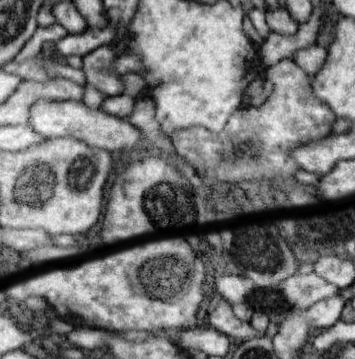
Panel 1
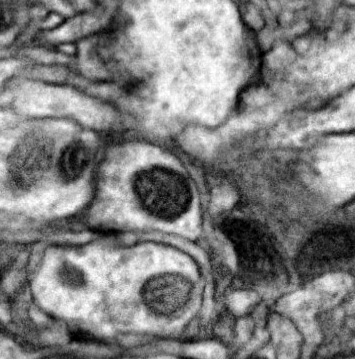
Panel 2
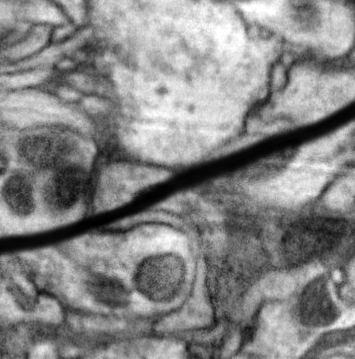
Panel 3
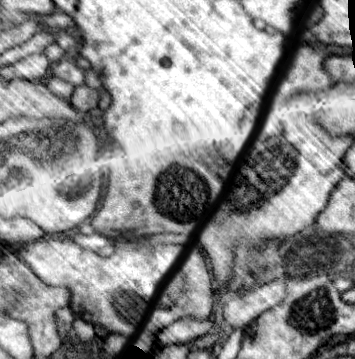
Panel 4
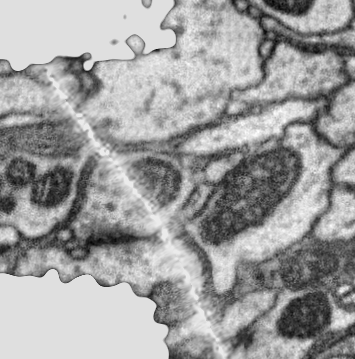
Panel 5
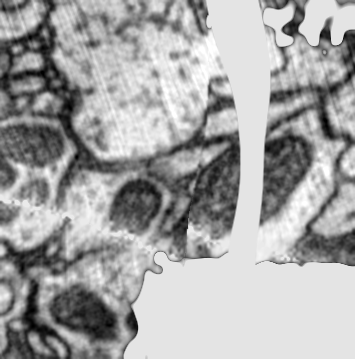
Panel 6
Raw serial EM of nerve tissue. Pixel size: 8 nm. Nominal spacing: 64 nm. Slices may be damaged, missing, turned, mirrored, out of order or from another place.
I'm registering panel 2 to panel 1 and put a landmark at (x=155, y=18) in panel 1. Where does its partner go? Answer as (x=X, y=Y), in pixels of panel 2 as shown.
(x=151, y=6)

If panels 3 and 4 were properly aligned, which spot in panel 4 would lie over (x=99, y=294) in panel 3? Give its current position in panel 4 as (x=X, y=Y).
(x=129, y=316)

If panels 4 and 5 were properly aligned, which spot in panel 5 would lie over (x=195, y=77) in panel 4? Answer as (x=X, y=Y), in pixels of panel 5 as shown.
(x=186, y=62)

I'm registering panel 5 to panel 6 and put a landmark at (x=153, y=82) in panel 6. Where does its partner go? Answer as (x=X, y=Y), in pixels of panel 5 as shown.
(x=167, y=63)

